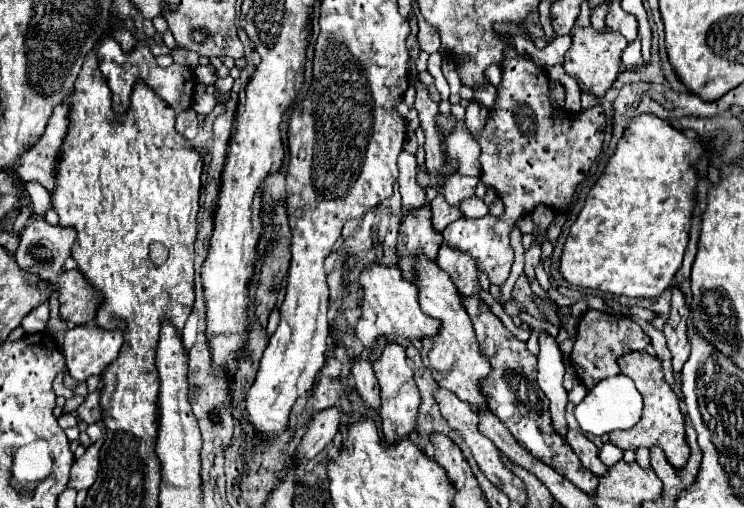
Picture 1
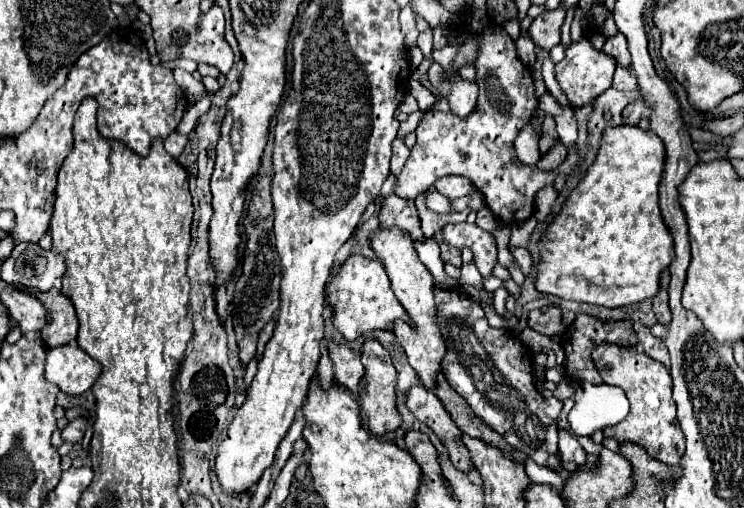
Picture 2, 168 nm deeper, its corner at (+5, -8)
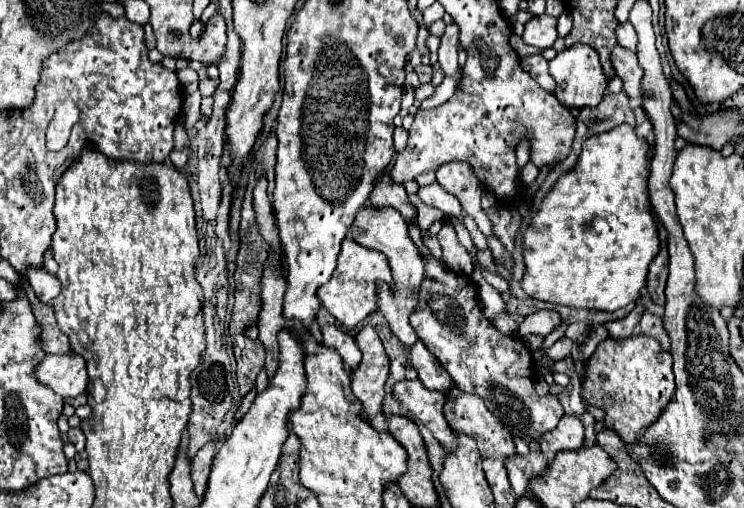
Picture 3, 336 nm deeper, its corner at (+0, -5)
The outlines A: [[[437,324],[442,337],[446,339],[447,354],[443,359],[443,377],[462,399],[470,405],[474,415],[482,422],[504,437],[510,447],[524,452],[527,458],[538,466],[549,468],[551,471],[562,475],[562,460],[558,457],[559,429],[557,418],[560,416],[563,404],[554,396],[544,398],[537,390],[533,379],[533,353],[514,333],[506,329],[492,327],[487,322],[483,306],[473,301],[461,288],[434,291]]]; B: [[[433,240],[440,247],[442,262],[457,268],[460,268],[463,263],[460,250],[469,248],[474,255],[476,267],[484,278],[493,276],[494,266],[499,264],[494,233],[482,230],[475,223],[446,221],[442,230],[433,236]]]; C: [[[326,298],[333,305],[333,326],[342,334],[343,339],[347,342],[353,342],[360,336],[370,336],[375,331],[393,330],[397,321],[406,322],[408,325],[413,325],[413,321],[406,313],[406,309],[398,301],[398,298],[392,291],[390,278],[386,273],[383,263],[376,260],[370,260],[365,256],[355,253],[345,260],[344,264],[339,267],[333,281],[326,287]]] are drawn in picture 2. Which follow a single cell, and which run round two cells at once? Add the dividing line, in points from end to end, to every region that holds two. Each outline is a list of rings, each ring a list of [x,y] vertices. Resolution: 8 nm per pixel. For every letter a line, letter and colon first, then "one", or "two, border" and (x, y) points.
A: one
B: two, border (441, 231), (442, 238), (459, 250)
C: one

